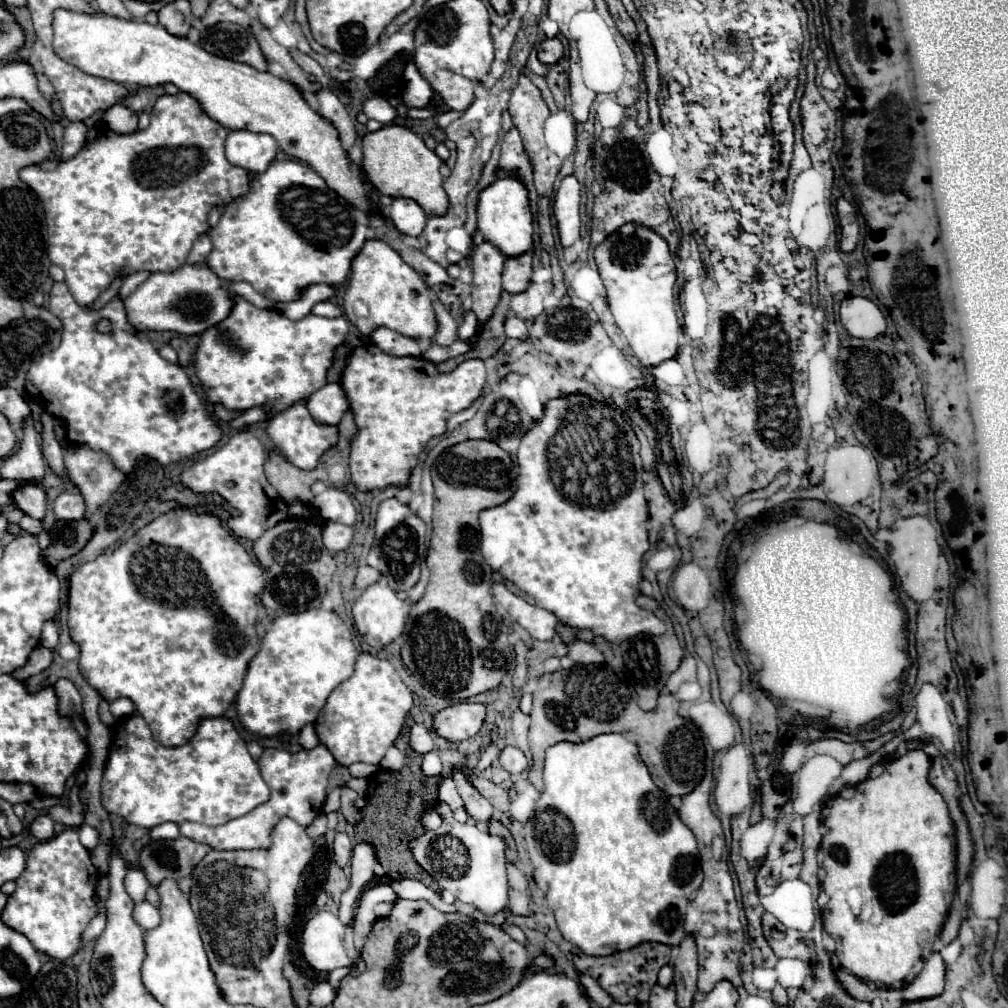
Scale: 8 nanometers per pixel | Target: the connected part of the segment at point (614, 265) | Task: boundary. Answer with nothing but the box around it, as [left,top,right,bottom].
[595,224,681,368]

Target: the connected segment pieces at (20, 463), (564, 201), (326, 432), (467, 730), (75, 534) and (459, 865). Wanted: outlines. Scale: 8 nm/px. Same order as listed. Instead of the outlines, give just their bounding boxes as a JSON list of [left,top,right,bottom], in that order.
[[1,414,45,480],[553,176,581,246],[267,402,339,470],[433,702,487,742],[41,520,93,568],[409,802,509,916]]

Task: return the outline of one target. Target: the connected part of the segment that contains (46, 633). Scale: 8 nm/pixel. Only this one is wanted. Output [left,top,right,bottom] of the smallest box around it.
[41,620,59,648]

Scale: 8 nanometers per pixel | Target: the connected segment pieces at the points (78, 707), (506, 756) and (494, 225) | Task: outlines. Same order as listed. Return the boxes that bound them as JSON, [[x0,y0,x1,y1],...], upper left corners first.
[[53,680,83,718],[499,746,529,774],[477,174,533,256]]

